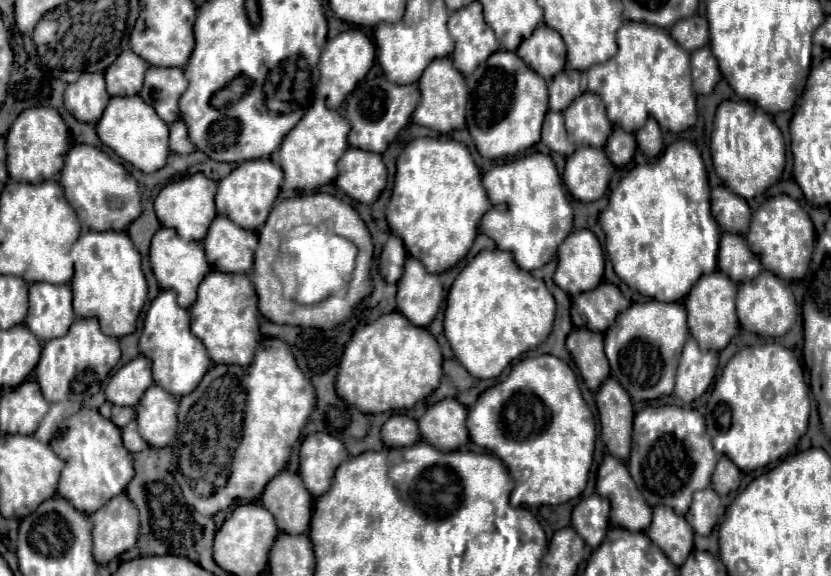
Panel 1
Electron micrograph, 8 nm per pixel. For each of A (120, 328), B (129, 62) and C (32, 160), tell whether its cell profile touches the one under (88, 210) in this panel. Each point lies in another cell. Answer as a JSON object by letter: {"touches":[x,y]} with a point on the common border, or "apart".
{"A":{"touches":[105,230]},"B":"apart","C":{"touches":[63,160]}}

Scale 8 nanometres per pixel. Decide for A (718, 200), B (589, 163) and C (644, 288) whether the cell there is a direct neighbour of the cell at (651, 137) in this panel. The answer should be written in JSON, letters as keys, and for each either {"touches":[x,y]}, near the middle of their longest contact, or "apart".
{"A":"apart","B":"apart","C":{"touches":[658,155]}}

